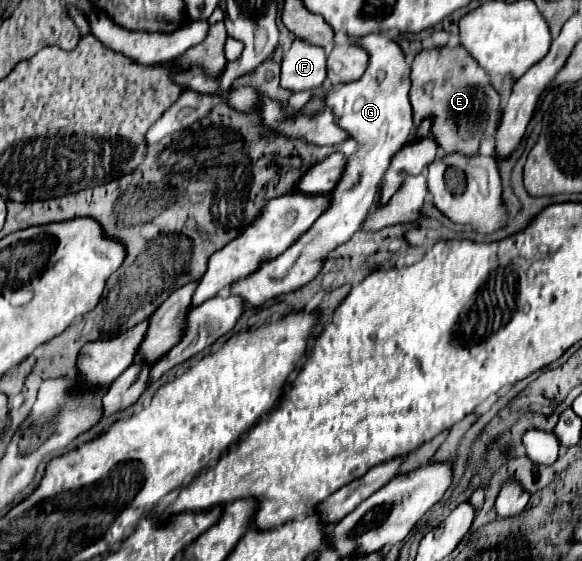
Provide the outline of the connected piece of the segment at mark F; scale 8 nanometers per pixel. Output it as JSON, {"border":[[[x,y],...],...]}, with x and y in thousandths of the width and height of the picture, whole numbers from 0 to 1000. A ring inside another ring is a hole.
{"border":[[[507,68],[503,82],[486,100],[483,153],[500,164],[538,160],[558,143],[558,89]]]}

